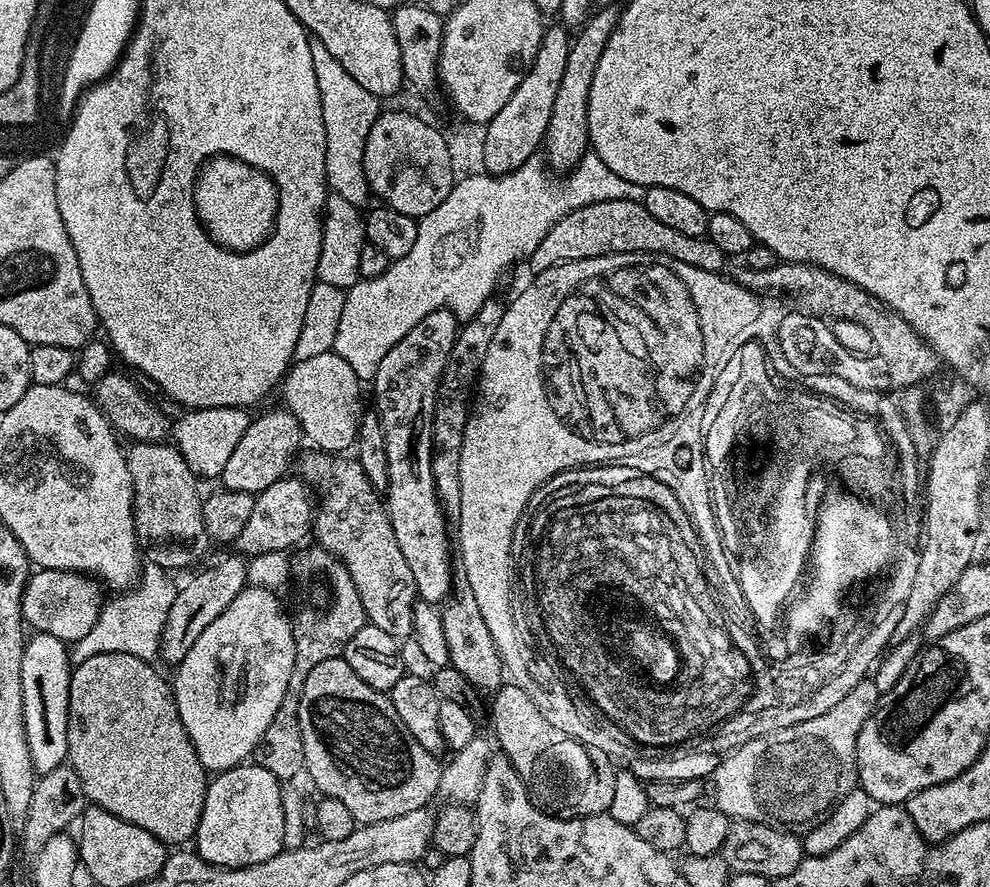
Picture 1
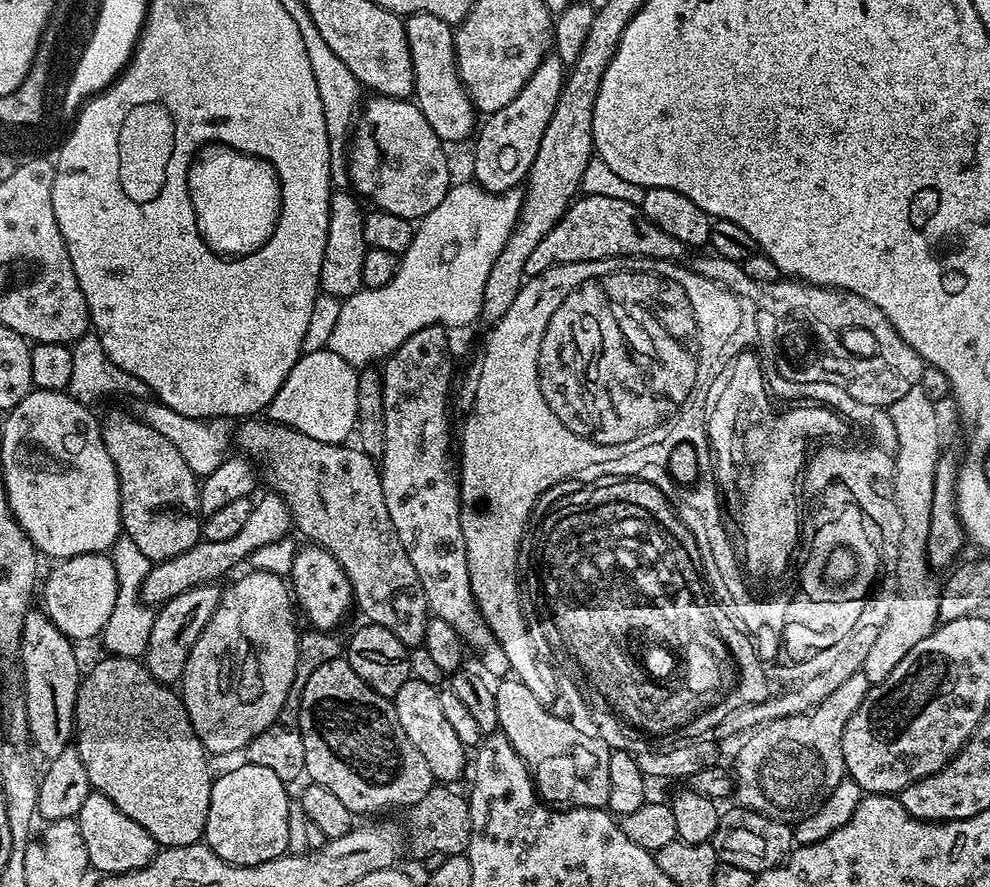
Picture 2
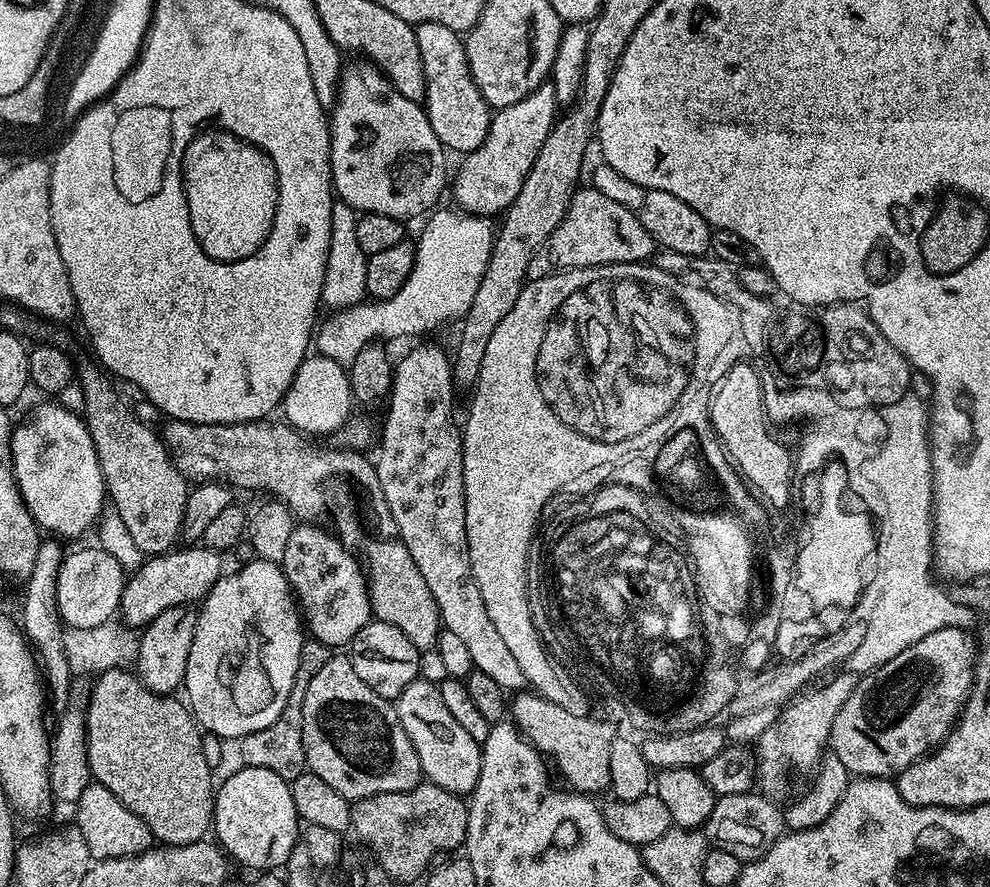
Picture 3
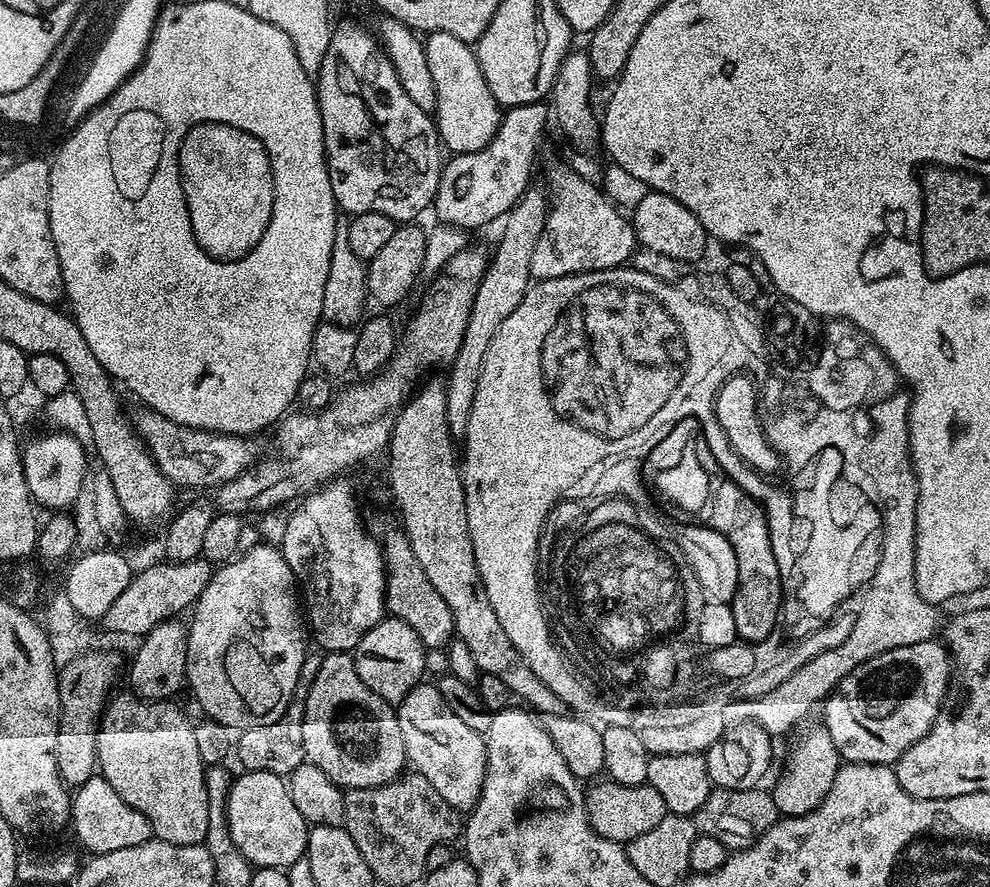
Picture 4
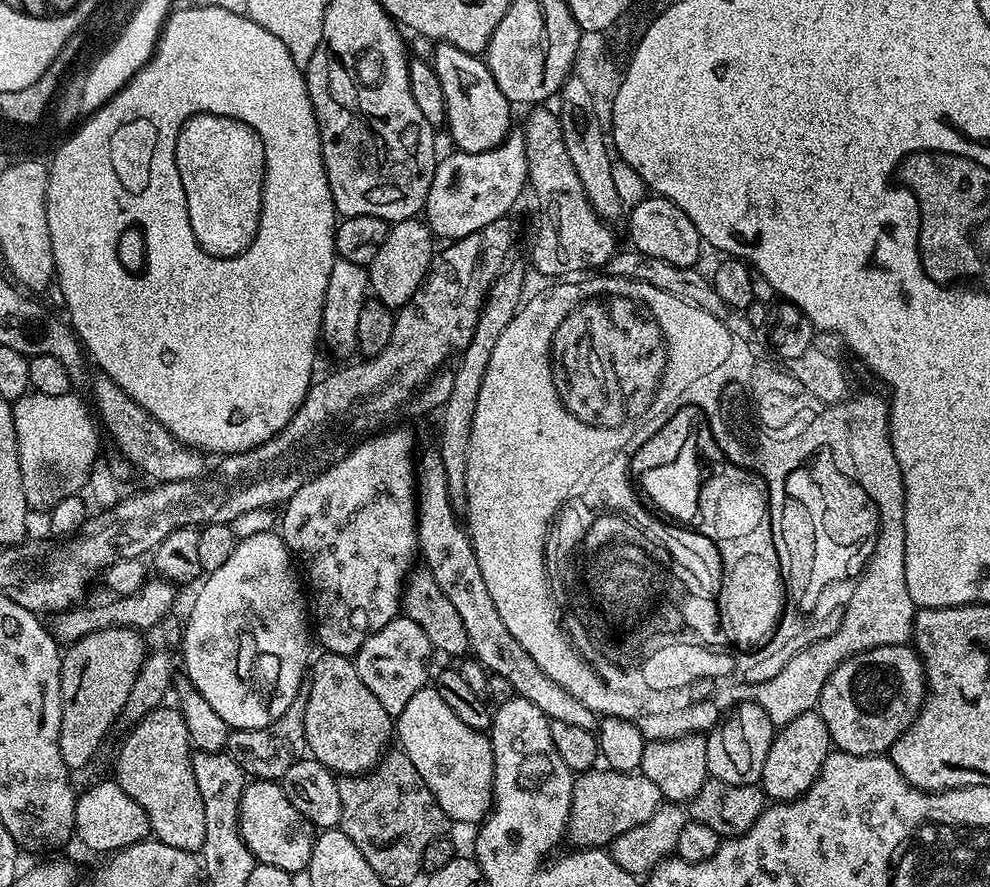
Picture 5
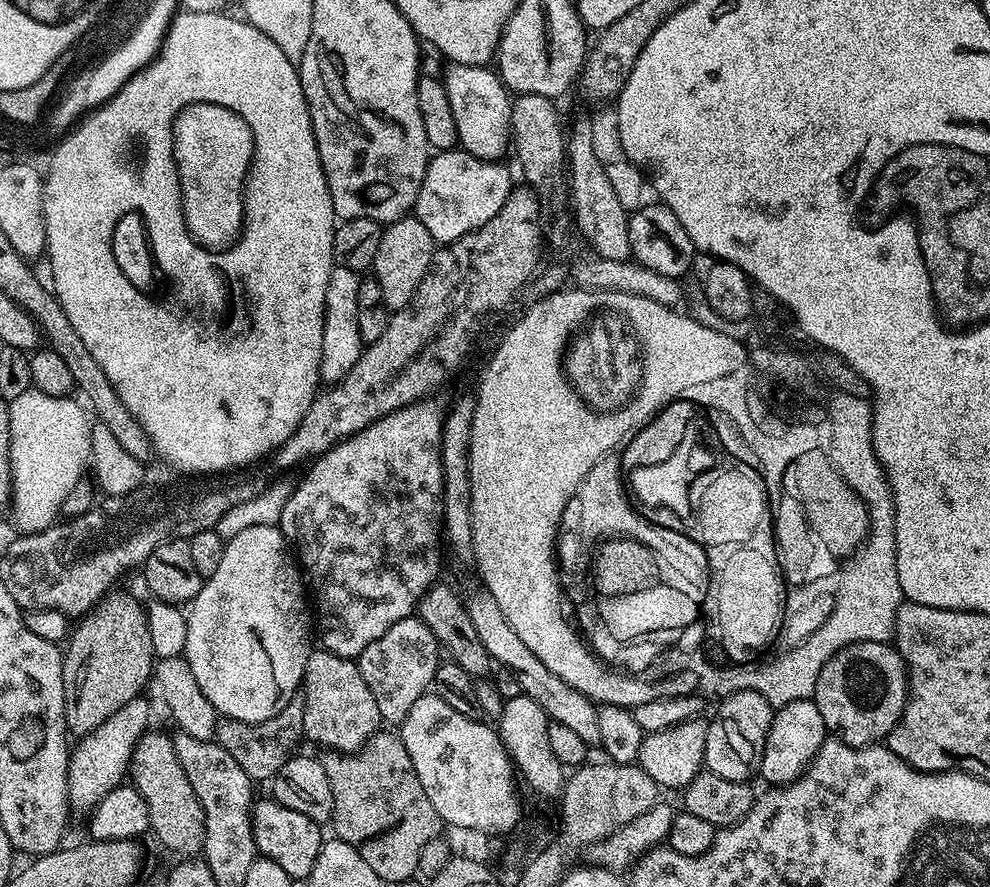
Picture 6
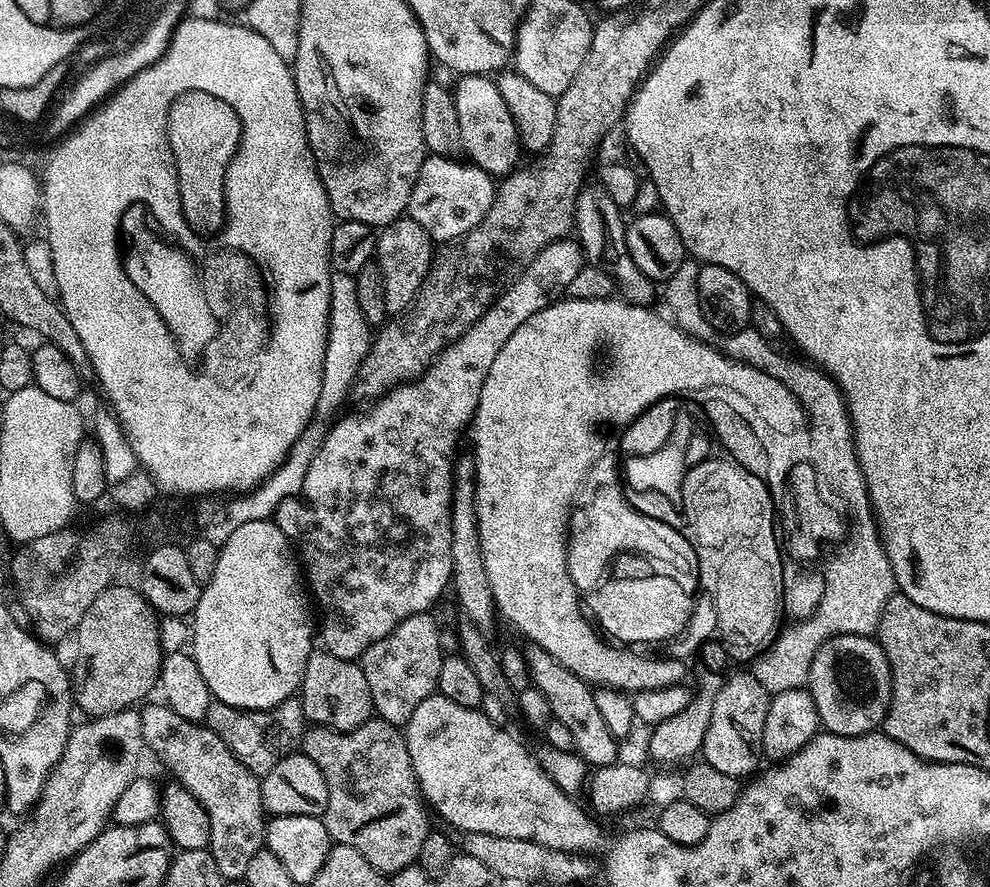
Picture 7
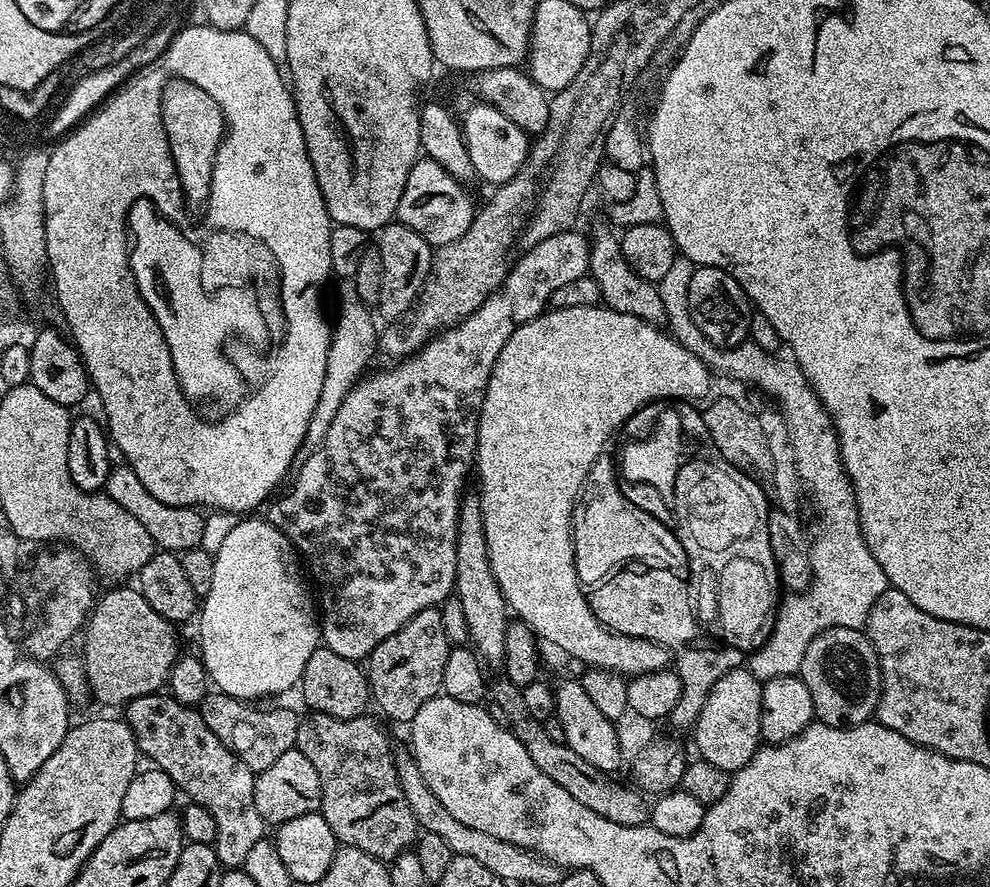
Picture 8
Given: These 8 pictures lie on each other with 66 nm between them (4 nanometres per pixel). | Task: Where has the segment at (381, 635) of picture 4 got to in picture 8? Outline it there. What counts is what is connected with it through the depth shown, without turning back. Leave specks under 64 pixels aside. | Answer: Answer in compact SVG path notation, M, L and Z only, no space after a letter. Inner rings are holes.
M439 607L427 608L410 618L390 638L383 640L366 661L371 699L392 720L410 722L430 698L441 695L442 666L446 666L449 643Z

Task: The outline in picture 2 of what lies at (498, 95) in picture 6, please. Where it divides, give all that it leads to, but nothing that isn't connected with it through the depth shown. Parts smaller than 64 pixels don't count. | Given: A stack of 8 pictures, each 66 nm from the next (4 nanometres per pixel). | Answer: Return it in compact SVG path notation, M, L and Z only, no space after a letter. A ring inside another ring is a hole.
M416 12L404 20L404 29L414 66L414 103L422 110L426 122L430 122L430 130L434 130L442 142L464 140L471 132L473 135L478 128L478 113L456 69L456 33L453 25L442 22L442 18L434 18L434 14Z

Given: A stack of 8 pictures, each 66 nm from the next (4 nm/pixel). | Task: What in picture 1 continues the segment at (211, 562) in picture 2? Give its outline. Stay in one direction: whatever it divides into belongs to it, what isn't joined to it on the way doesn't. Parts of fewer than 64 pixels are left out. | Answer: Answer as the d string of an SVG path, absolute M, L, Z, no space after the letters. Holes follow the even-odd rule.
M292 479L279 480L274 482L274 486L266 486L266 490L255 493L254 511L251 512L242 534L238 534L234 542L235 551L239 555L251 558L271 552L287 553L288 548L295 549L305 543L304 535L307 532L309 535L314 528L314 492L303 479Z

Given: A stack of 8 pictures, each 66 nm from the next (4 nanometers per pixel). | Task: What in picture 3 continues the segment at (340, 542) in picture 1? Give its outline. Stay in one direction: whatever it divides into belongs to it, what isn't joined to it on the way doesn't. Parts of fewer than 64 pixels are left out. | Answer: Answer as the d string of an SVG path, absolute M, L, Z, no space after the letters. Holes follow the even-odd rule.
M168 418L165 419L162 424L162 439L164 445L168 447L168 453L172 455L174 466L184 475L184 479L189 482L227 482L237 489L239 489L238 487L257 488L260 492L272 492L268 494L271 494L277 500L283 500L284 503L288 505L289 512L292 513L297 521L324 522L320 520L332 520L333 526L331 525L331 527L334 529L334 535L344 543L345 548L351 550L357 557L362 558L363 563L366 565L368 597L370 598L373 617L377 620L390 622L390 626L398 626L398 630L402 630L402 634L406 634L406 638L410 638L410 642L414 642L416 648L421 650L435 649L436 640L442 631L440 611L434 602L434 594L430 594L430 586L426 586L426 578L422 578L422 570L418 570L418 566L414 566L414 558L410 558L410 550L406 550L406 542L402 542L402 538L398 534L398 526L394 522L394 514L390 514L390 506L386 506L386 498L382 494L382 482L378 482L375 463L373 463L371 459L367 460L367 458L364 457L367 455L360 450L353 450L343 446L335 446L336 448L319 448L318 445L311 444L313 441L301 435L292 425L283 419L276 419L277 418L248 420L247 422L238 422L237 424L191 424L188 420Z

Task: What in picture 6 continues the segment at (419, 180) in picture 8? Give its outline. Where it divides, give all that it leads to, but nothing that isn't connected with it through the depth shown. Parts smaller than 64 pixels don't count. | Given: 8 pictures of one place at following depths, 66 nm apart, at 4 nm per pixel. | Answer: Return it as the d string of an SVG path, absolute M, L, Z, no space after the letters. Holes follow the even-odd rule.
M440 150L429 159L422 190L418 190L414 215L422 222L422 226L426 226L426 230L430 230L437 245L450 244L453 240L462 238L467 232L481 228L486 222L490 222L490 218L494 218L494 214L502 210L506 198L514 187L511 170L503 168L502 165L500 162L479 160L463 150Z

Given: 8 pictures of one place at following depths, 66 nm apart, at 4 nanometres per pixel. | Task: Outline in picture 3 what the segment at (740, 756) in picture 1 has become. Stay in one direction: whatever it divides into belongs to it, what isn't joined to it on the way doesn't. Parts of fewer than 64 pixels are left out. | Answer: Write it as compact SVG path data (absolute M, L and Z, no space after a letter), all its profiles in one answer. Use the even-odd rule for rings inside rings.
M841 670L833 680L826 681L821 688L797 695L783 709L785 712L781 711L775 722L756 739L754 742L754 776L758 781L759 791L763 795L776 802L787 801L792 787L803 776L815 777L816 769L820 767L820 762L824 759L826 749L830 744L834 718L846 702L846 698L850 698L856 682L857 677L853 673ZM803 744L808 747L805 752L800 749Z

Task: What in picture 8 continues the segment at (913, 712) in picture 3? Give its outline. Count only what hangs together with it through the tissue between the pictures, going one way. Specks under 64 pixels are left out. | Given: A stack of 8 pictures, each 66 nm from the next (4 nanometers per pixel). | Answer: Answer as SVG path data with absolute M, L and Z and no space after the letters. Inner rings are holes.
M827 628L806 646L798 673L810 690L815 719L835 728L867 724L876 715L880 701L880 667L874 646L858 628Z

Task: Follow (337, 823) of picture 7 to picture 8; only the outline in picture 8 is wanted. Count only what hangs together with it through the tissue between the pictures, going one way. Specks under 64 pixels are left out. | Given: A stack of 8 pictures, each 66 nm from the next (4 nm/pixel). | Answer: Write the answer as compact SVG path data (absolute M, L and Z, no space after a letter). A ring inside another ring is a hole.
M312 712L300 721L295 747L318 770L318 782L322 782L319 812L334 830L337 841L365 851L374 859L391 862L415 845L418 825L398 782L392 744L370 716L343 720Z

